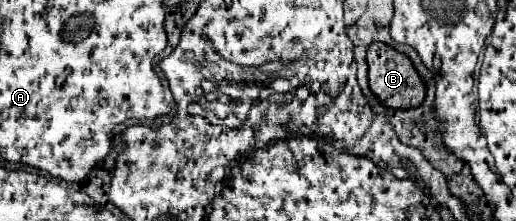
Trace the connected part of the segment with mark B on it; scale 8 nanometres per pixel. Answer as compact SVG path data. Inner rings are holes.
M374 42L368 46L368 84L372 94L378 98L378 102L382 106L394 108L394 110L410 110L422 104L424 96L426 96L426 88L424 82L420 78L420 74L416 72L416 68L412 66L410 58L396 52L392 46L382 44L382 42Z

